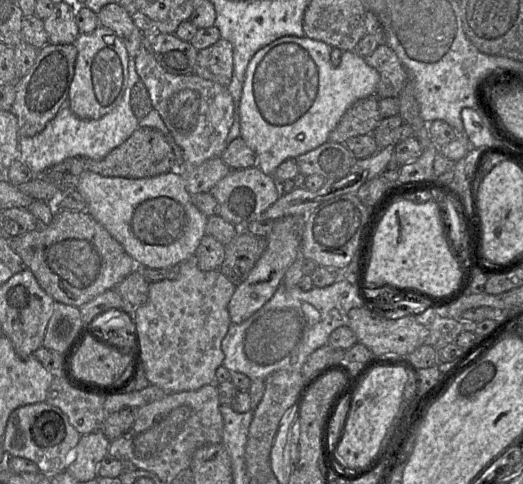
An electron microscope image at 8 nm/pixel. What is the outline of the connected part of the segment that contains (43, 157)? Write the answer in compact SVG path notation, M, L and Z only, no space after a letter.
M129 57L129 78L120 103L109 113L99 119L85 120L77 117L71 110L67 99L60 107L55 117L38 134L19 139L20 156L34 174L39 174L46 168L58 164L69 157L87 157L102 159L111 150L126 141L139 127L139 119L131 109L130 97L133 86L140 80L136 71L135 58Z

